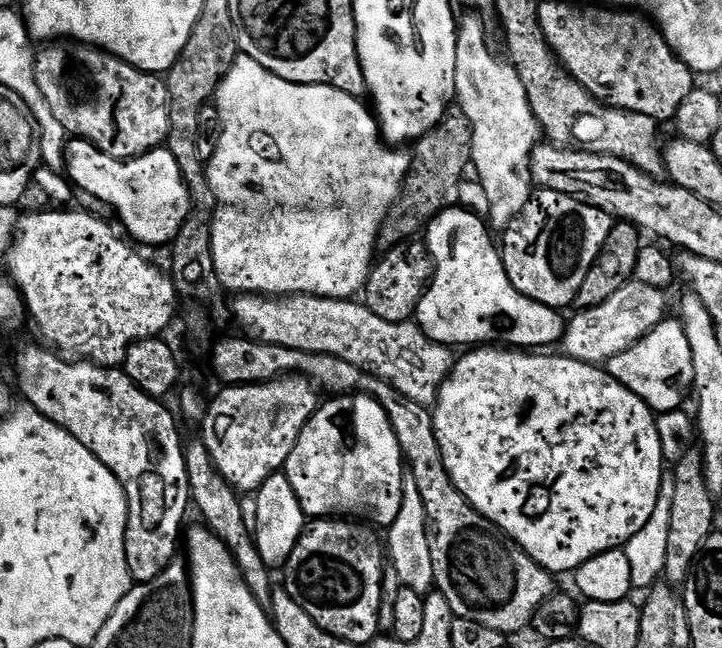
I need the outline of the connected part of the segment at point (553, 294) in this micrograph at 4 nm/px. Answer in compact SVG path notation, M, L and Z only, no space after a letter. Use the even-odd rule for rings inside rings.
M537 191L502 232L504 269L510 282L522 295L539 304L557 310L564 310L567 304L575 305L578 289L581 288L590 266L594 266L594 258L598 258L602 242L606 242L613 223L613 217L593 204L585 204L583 200L575 200L573 196L561 192Z

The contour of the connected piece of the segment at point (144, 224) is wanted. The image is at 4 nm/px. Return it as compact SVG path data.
M72 138L64 146L64 163L67 179L77 189L80 187L82 191L97 196L102 203L109 204L120 215L125 228L123 231L133 241L171 245L192 211L187 184L174 154L166 146L155 148L144 156L136 156L133 160L119 160L98 150L88 140Z

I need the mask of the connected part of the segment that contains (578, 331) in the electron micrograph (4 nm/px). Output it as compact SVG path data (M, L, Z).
M634 278L628 281L622 290L617 290L611 298L606 298L602 306L581 308L573 320L567 321L562 341L563 355L597 366L607 365L614 354L622 354L630 350L642 337L650 334L666 317L668 300L665 289L646 286L646 282L638 282Z

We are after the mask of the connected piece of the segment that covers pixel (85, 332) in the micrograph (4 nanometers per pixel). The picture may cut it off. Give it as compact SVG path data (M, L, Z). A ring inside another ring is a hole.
M56 211L60 212L32 212L29 216L21 215L19 217L16 226L16 238L13 240L12 248L6 257L6 263L8 263L8 269L6 269L7 275L24 296L24 307L27 315L30 317L31 323L32 320L36 323L36 328L40 331L41 336L39 339L43 341L45 345L51 346L53 349L59 350L69 357L83 358L85 361L94 364L102 364L106 368L123 365L129 346L139 340L151 340L159 337L171 326L172 319L176 316L176 300L178 301L176 282L167 271L159 272L146 257L139 256L139 254L131 248L133 245L129 243L119 231L116 233L106 221L99 220L98 217L91 216L88 212Z

